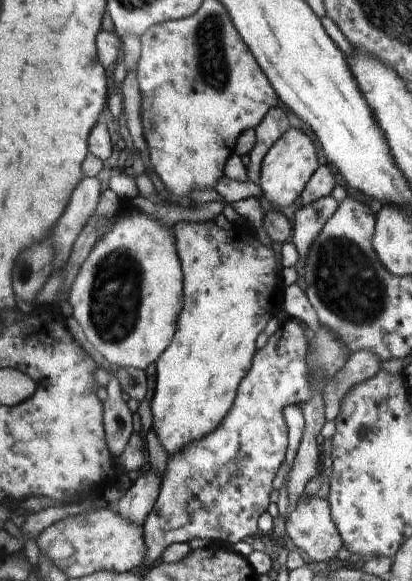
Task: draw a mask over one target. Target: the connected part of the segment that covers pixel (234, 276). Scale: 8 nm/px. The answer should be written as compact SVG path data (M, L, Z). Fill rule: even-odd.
M208 220L203 223L186 223L179 222L173 225L174 236L176 241L177 253L179 261L184 273L184 288L183 288L183 307L179 317L177 318L177 327L175 330L175 337L167 346L167 349L157 358L156 365L156 386L154 396L150 403L153 415L152 429L158 435L158 440L161 440L162 447L166 449L168 455L173 455L175 452L180 453L184 445L191 444L193 440L200 440L202 437L211 433L224 417L228 414L233 400L236 398L236 391L241 383L241 380L247 375L252 366L252 359L255 352L258 350L255 346L255 339L261 331L265 329L267 322L277 315L279 310L278 302L282 302L280 298L283 294L283 281L277 266L277 256L272 248L265 246L257 237L251 241L245 237L241 241L237 236L235 229L229 231L220 228L213 220Z

